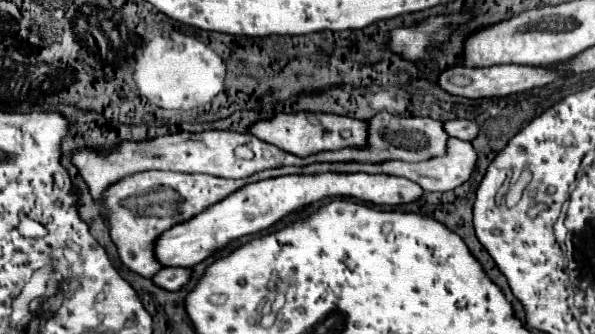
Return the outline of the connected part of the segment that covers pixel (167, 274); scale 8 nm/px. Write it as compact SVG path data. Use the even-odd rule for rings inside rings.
M164 268L152 278L152 282L164 290L180 290L192 278L190 268Z

